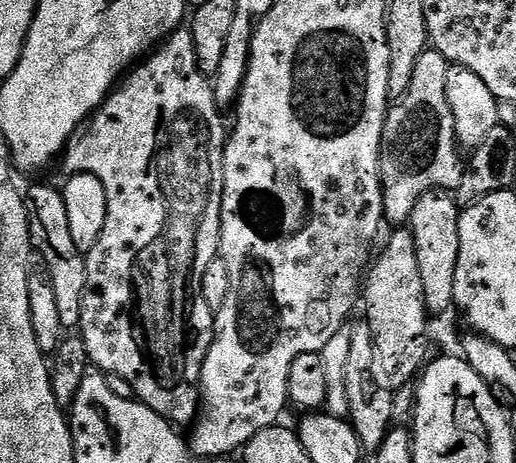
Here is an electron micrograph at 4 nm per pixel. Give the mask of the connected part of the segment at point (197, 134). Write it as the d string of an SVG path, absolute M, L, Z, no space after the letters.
M179 28L161 43L145 60L139 61L115 85L110 92L110 97L102 103L102 107L89 119L90 131L79 133L71 138L64 151L67 171L81 172L96 176L100 184L104 184L104 196L106 197L106 219L104 228L92 244L90 250L85 251L86 259L86 283L84 284L84 296L80 308L80 320L77 329L87 359L94 362L99 371L107 376L119 378L130 385L129 393L137 401L143 402L152 412L156 412L161 418L171 424L178 422L193 423L196 418L196 387L202 376L202 359L205 358L211 342L214 341L214 316L215 311L204 304L200 293L200 276L219 257L218 237L220 236L220 204L222 203L222 153L226 150L228 137L227 127L222 127L222 114L218 101L214 98L214 87L211 79L200 72L196 60L196 44L192 44L192 32L189 28Z

